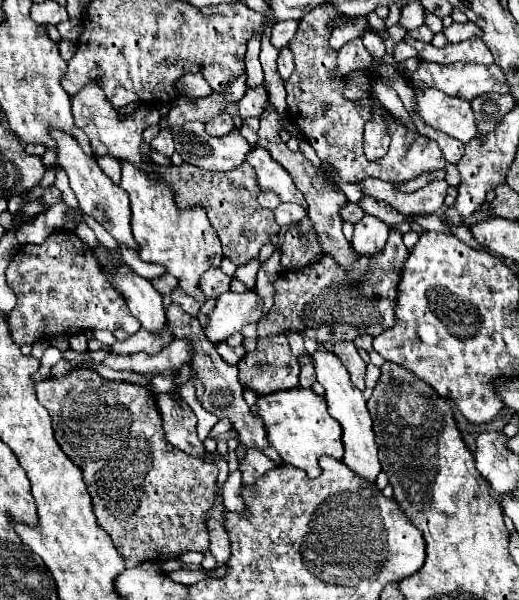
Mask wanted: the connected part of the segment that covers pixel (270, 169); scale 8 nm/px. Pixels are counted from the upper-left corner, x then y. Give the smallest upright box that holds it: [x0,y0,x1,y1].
[245,145,307,207]

